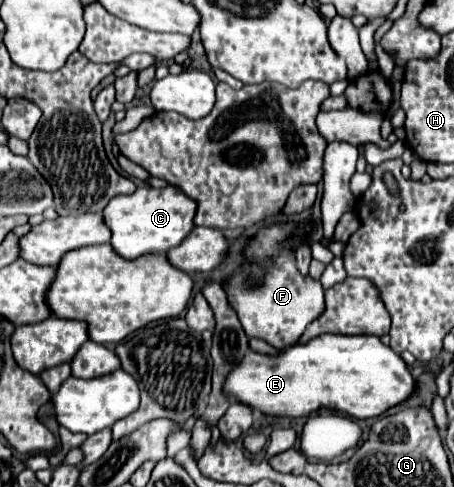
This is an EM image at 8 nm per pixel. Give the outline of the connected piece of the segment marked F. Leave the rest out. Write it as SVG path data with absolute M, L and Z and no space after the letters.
M289 225L269 227L255 237L251 247L245 249L247 261L265 265L265 271L261 277L263 285L259 289L247 289L243 275L235 275L229 281L229 285L225 287L229 301L235 307L247 337L263 339L277 349L285 349L285 347L291 347L293 343L297 343L299 337L303 335L305 327L313 319L317 319L321 315L321 311L325 309L321 283L313 281L309 275L303 277L295 267L295 253L281 247L281 241L289 237L289 231L291 231Z

